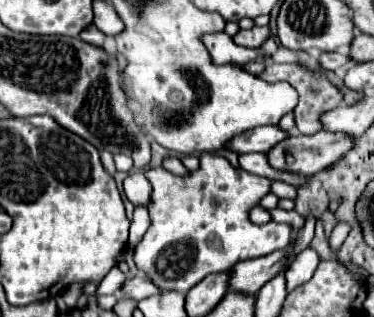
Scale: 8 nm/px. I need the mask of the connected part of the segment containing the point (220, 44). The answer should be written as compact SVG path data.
M209 33L201 37L203 45L207 47L211 59L215 65L225 65L225 63L249 63L259 59L259 55L263 57L265 53L273 55L278 49L274 36L271 35L259 48L256 49L241 49L239 45L233 43L233 39L225 33Z

